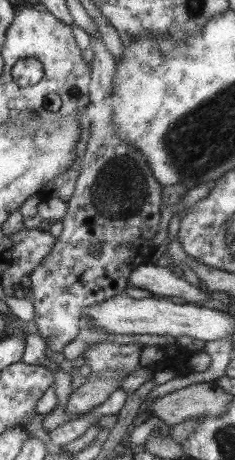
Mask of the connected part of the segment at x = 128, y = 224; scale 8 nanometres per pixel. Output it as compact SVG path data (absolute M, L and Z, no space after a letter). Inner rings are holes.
M89 35L87 47L93 50L93 59L89 64L90 102L86 109L86 119L91 126L85 136L81 172L76 178L73 194L66 202L65 216L60 220L62 232L59 237L56 237L49 254L28 275L31 282L29 297L34 309L32 320L51 353L61 352L67 343L71 343L77 337L82 325L83 308L123 294L133 269L143 264L151 264L151 258L158 248L153 245L153 237L158 231L162 186L153 178L151 169L146 166L141 153L115 136L115 128L111 120L113 100L109 97L109 89L115 73L115 60L99 37ZM93 247L97 247L100 251L97 256L89 254Z

